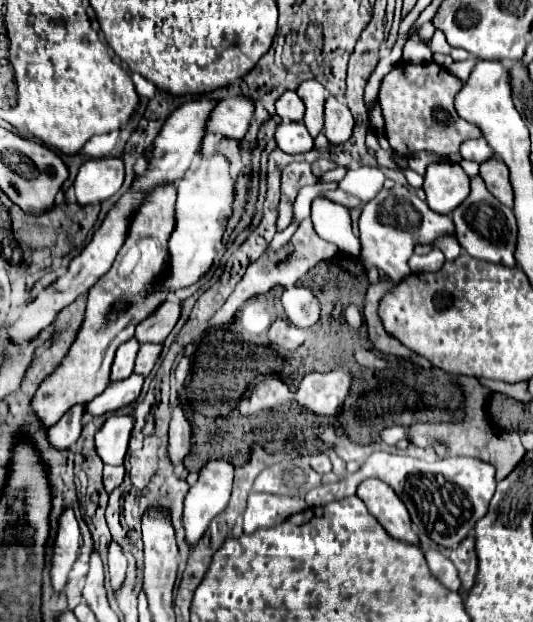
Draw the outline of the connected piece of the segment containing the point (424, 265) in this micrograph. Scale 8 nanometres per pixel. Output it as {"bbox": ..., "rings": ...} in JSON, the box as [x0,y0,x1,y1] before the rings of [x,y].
{"bbox":[409,248,445,272],"rings":[[[433,248],[427,256],[413,254],[409,258],[409,268],[411,268],[411,272],[437,272],[437,268],[441,268],[443,262],[445,262],[443,252]]]}

